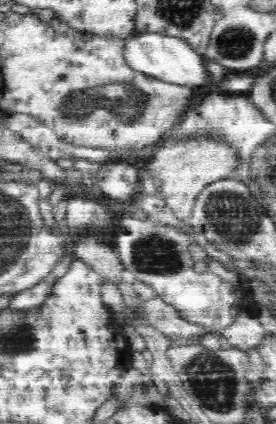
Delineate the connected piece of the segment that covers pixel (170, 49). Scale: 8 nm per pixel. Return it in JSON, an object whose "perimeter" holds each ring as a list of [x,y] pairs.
{"perimeter":[[[132,33],[124,39],[123,58],[131,70],[145,76],[171,83],[173,85],[189,85],[197,87],[207,81],[206,59],[197,54],[189,43],[177,37],[169,37],[164,33]]]}

